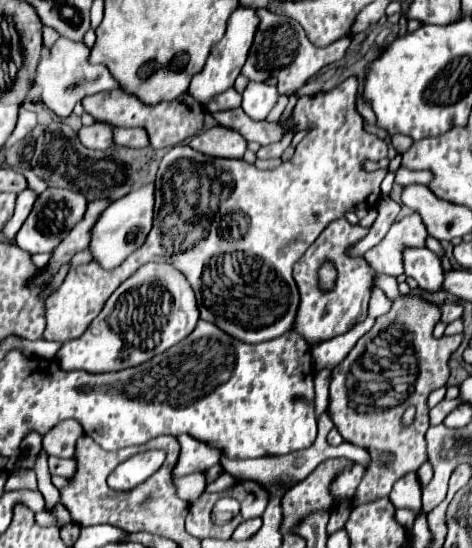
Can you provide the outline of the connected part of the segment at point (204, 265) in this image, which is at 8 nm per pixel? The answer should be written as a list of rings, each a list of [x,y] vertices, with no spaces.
[[[350,76],[346,78],[344,82],[340,82],[334,90],[330,92],[318,92],[314,96],[300,96],[296,106],[292,108],[292,114],[290,114],[290,124],[296,124],[296,132],[302,132],[306,130],[306,136],[302,138],[302,142],[296,146],[296,152],[292,156],[290,162],[284,162],[280,164],[276,170],[259,170],[254,168],[252,164],[244,162],[244,160],[237,159],[224,159],[219,158],[217,160],[202,160],[202,156],[192,156],[192,150],[186,150],[186,146],[174,146],[168,150],[168,154],[162,158],[160,162],[160,168],[158,168],[158,176],[156,176],[156,208],[154,208],[154,226],[146,238],[146,242],[138,248],[138,252],[130,254],[122,266],[118,266],[116,270],[112,272],[106,272],[102,270],[96,262],[90,262],[90,264],[84,264],[84,266],[78,266],[78,268],[72,268],[66,276],[66,280],[62,282],[62,286],[46,298],[46,330],[44,330],[43,338],[46,340],[54,340],[54,342],[68,342],[72,338],[78,338],[84,334],[84,330],[90,326],[90,322],[100,314],[104,302],[110,298],[110,294],[126,280],[130,278],[140,266],[148,264],[148,262],[168,262],[172,264],[174,268],[178,268],[188,284],[192,286],[194,294],[196,294],[196,300],[198,300],[198,310],[200,310],[200,318],[202,320],[208,320],[212,324],[216,324],[218,328],[222,328],[226,334],[234,336],[236,340],[242,340],[242,342],[250,342],[250,344],[256,344],[256,342],[264,342],[264,340],[272,340],[288,330],[292,330],[294,326],[294,318],[296,318],[296,310],[298,310],[298,288],[296,288],[296,282],[292,278],[292,268],[294,264],[300,260],[300,256],[308,250],[308,246],[318,238],[318,234],[336,218],[342,218],[348,211],[356,209],[369,209],[365,207],[374,207],[379,201],[381,196],[381,184],[386,176],[386,170],[374,170],[374,172],[368,172],[364,170],[364,162],[366,160],[378,162],[388,155],[388,145],[384,140],[374,136],[374,134],[368,134],[364,130],[364,120],[362,116],[358,114],[356,110],[356,96],[358,96],[358,78],[356,76]]]

